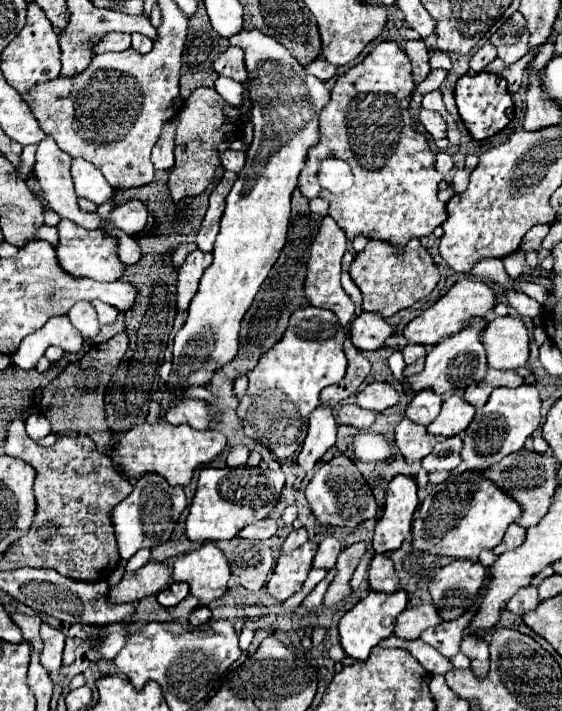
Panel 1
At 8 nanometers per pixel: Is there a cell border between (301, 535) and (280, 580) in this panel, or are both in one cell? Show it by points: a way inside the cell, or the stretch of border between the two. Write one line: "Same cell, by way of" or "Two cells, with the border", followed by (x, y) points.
Two cells, with the border (281, 554), (288, 555), (292, 553), (308, 540)

